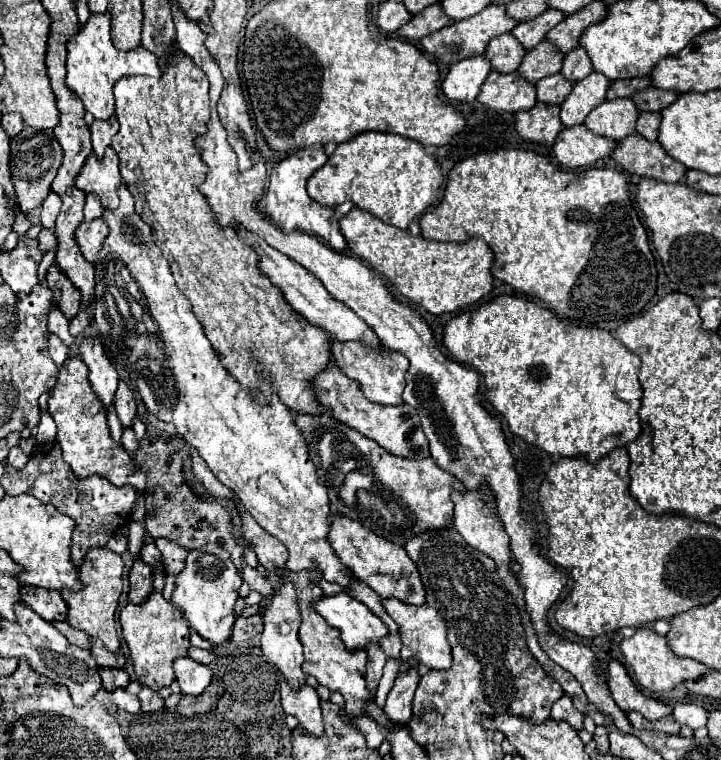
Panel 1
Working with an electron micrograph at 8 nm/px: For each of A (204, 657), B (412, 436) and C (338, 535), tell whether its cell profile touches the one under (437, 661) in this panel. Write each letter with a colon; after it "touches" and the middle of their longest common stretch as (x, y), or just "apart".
A: apart
B: apart
C: touches (395, 598)

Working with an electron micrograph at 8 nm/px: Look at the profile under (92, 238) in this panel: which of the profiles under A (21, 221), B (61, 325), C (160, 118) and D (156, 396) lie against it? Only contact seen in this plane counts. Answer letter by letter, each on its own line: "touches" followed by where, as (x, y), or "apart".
A: apart
B: apart
C: apart
D: touches (104, 239)

